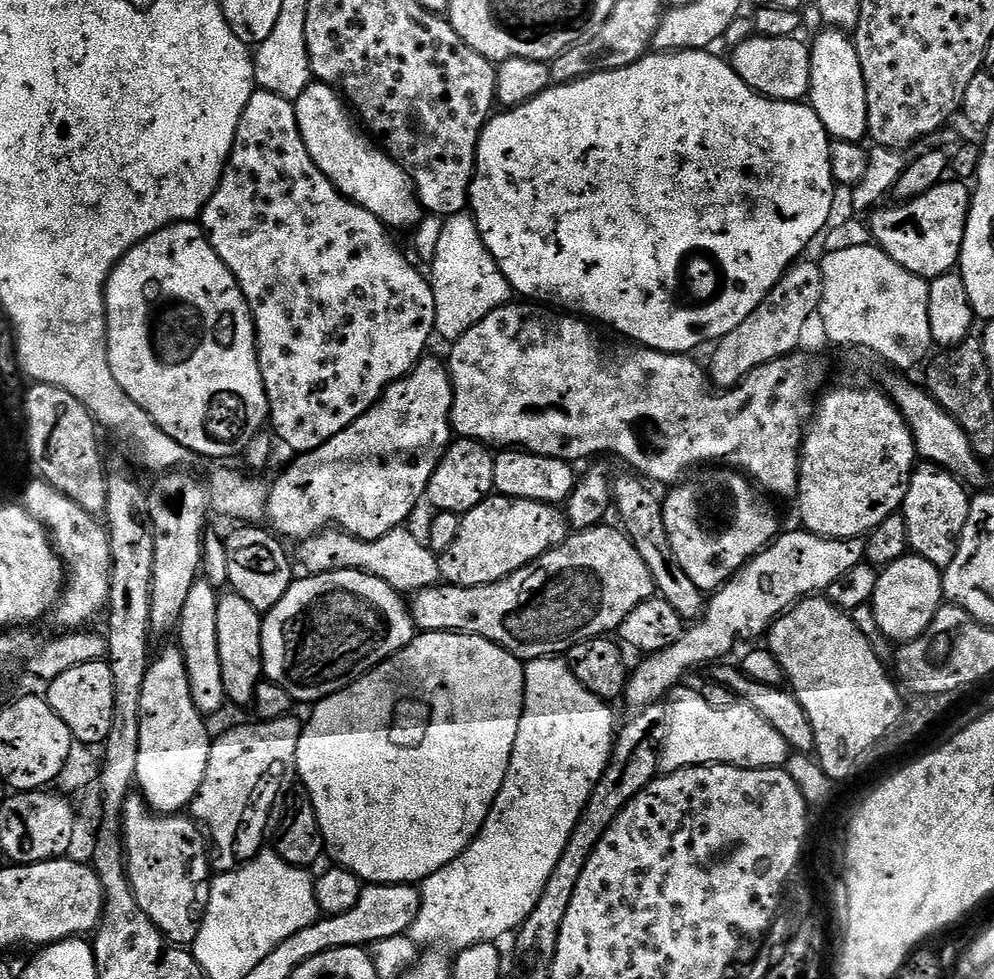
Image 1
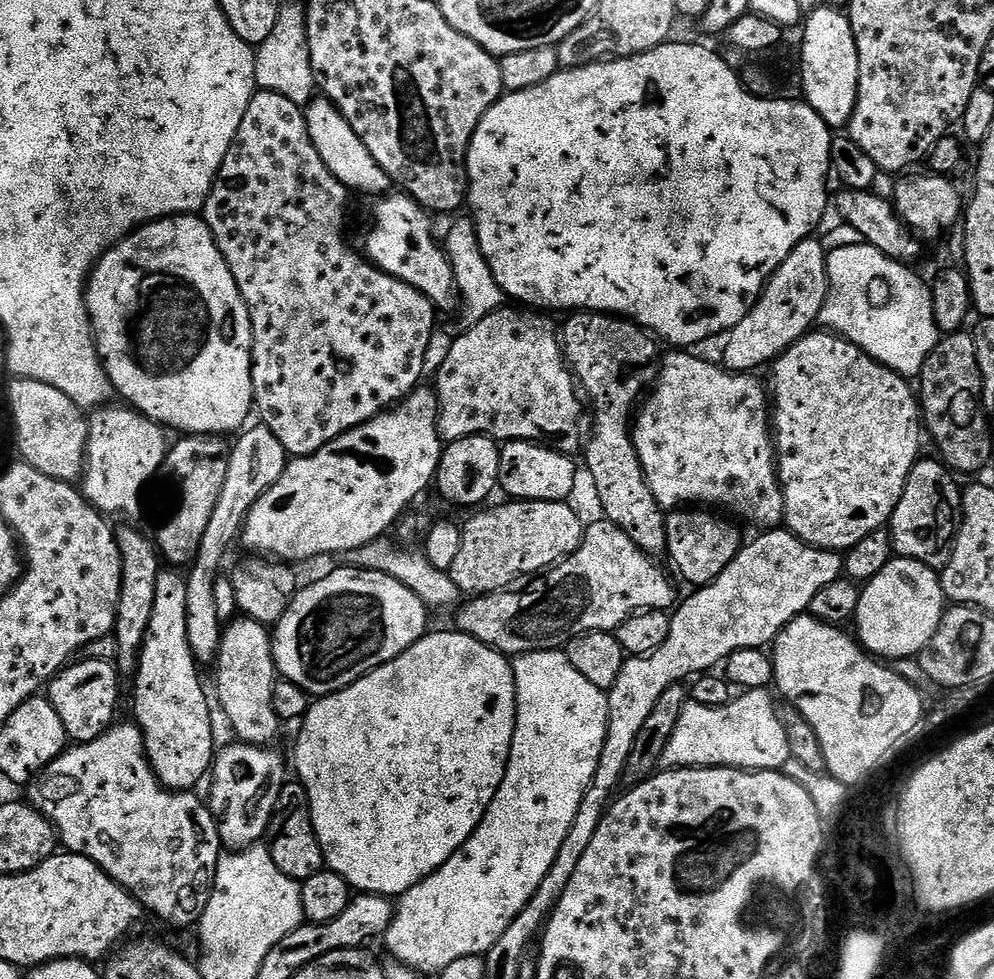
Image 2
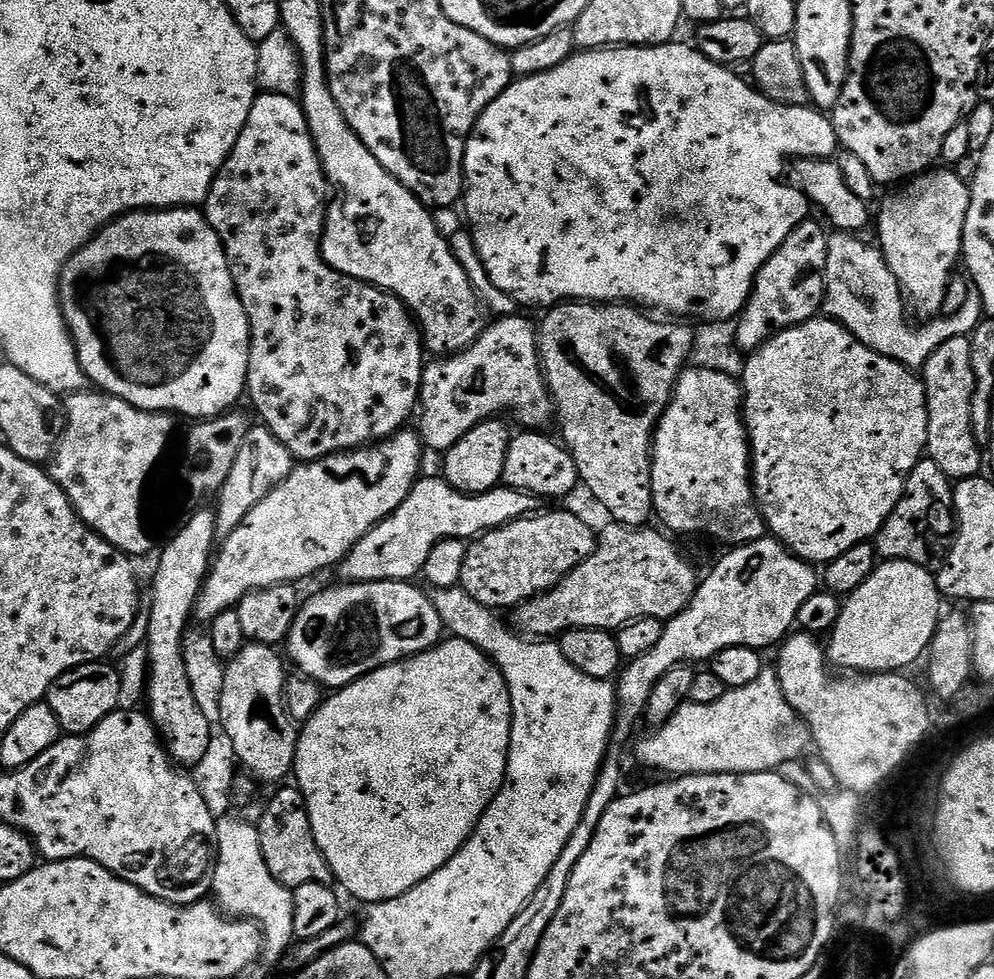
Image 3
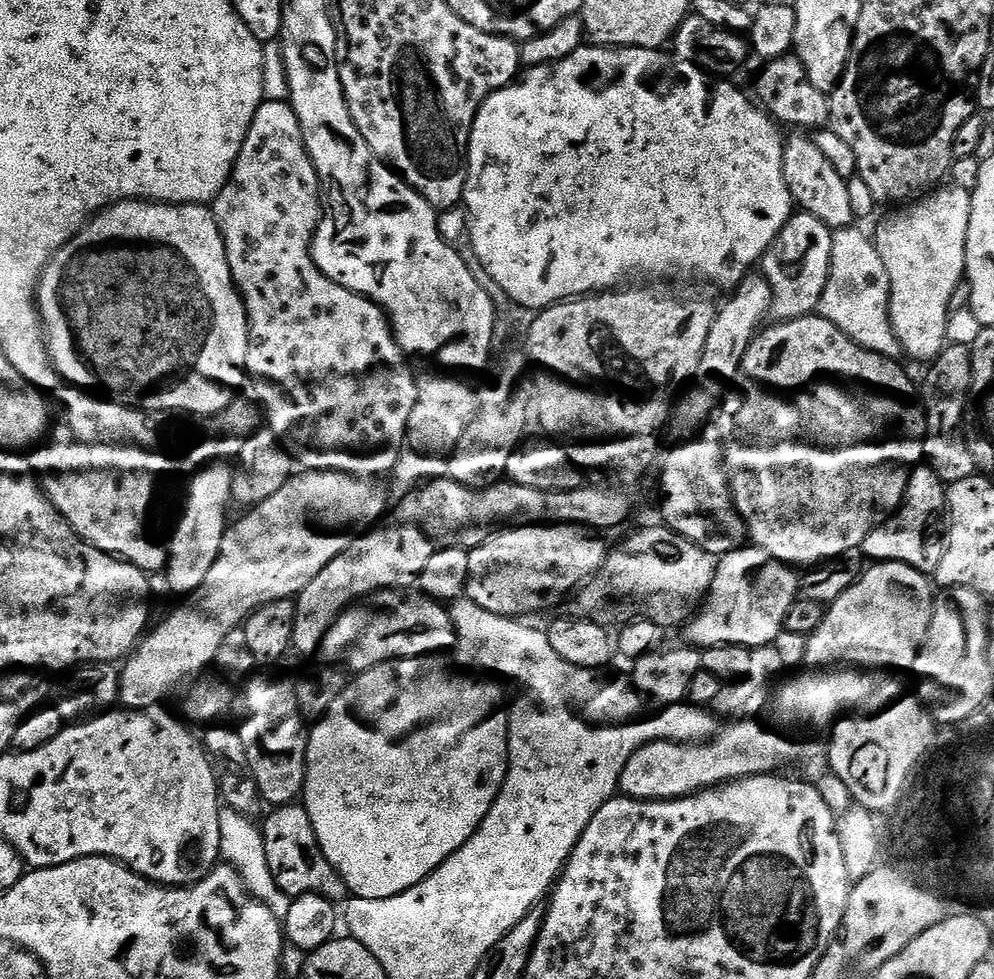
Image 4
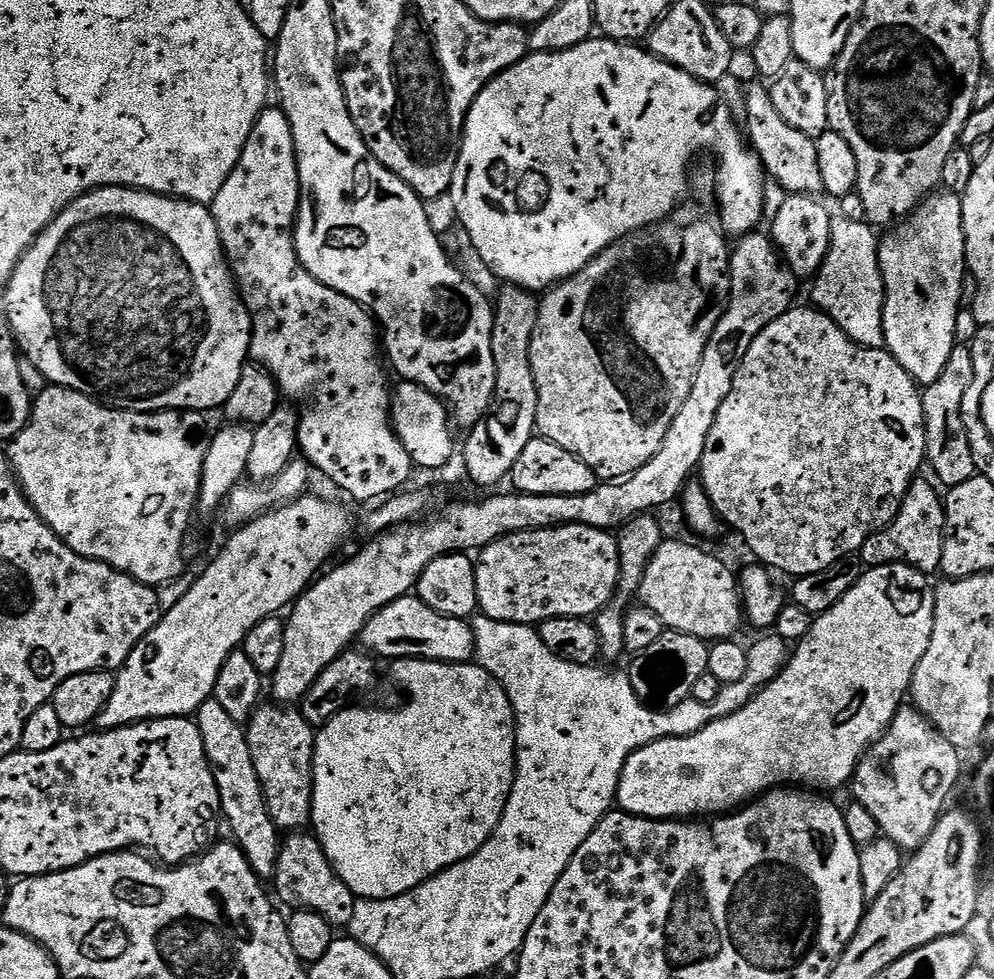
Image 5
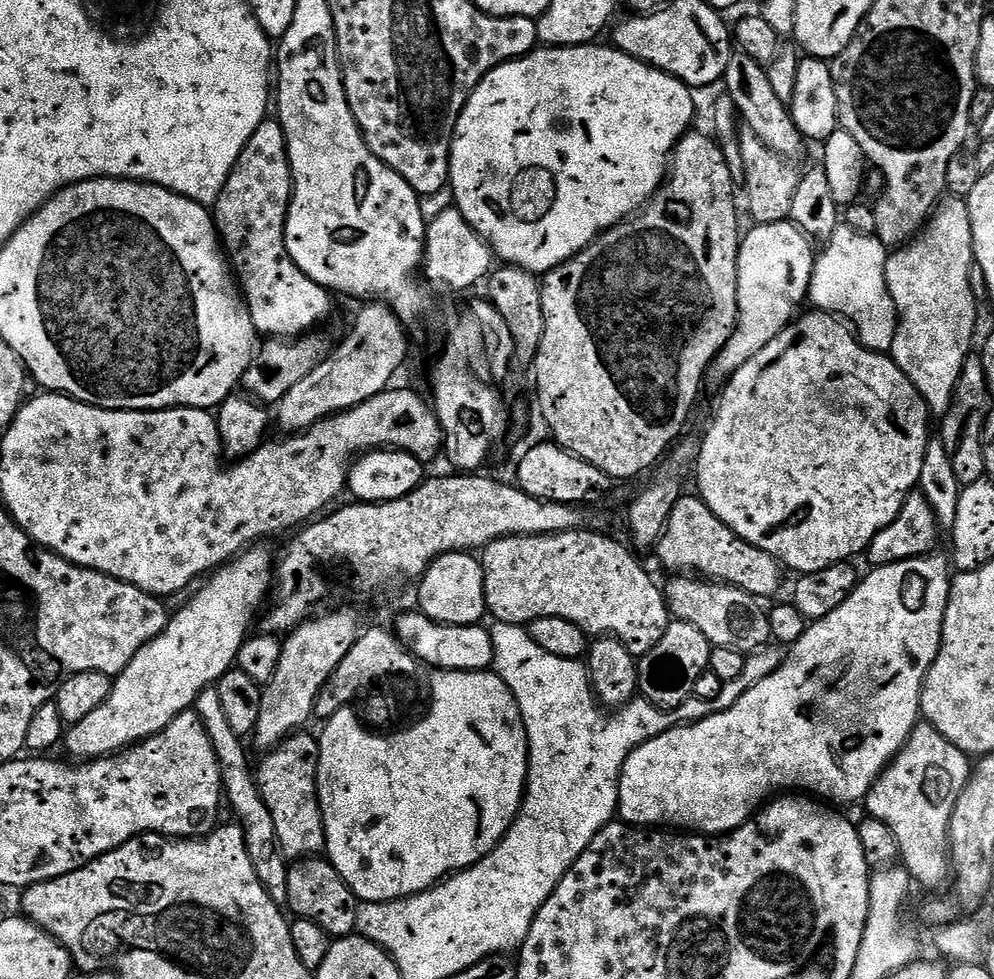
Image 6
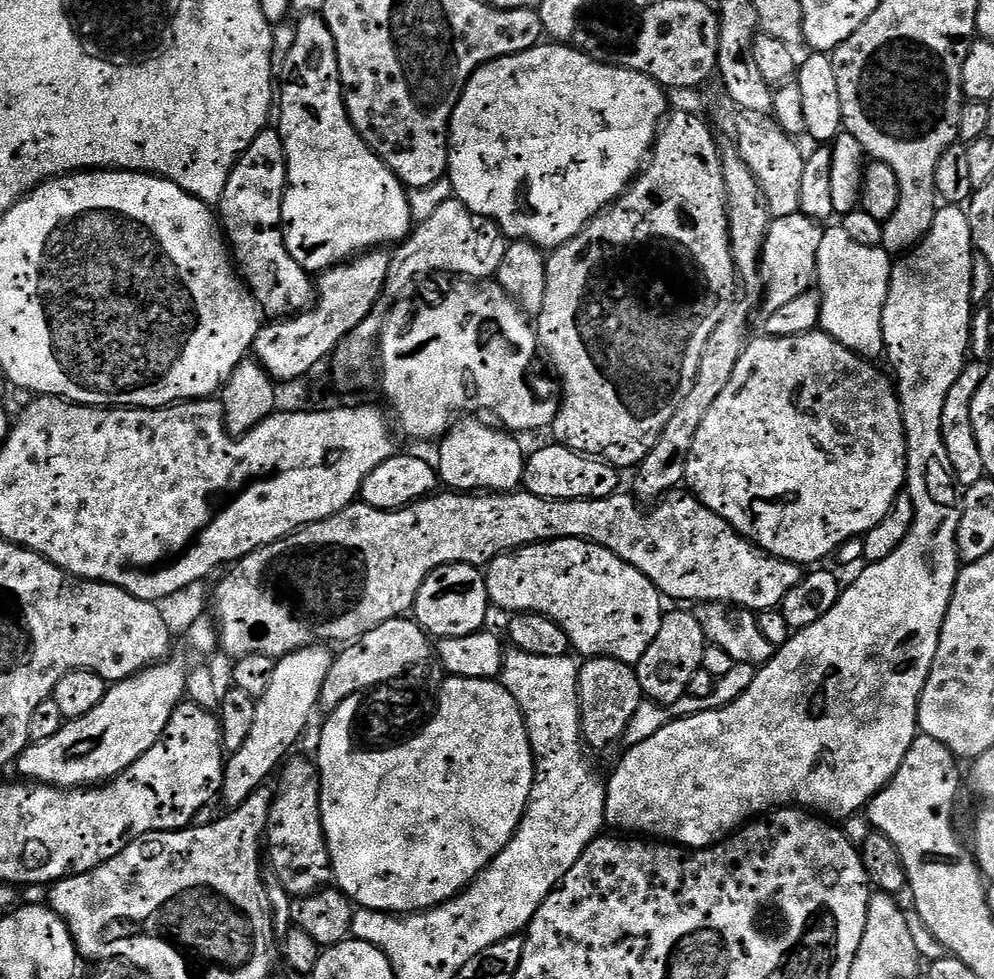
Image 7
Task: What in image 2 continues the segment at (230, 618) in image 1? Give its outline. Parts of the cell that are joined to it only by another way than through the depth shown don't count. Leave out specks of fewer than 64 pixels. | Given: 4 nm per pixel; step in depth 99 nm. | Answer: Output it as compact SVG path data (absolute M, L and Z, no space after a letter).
M240 614L236 619L229 620L223 625L220 633L220 648L216 652L214 669L216 668L216 696L220 699L220 708L232 727L232 732L241 744L258 744L268 746L272 739L279 734L282 721L274 714L274 686L278 679L274 654L272 653L272 632L248 616Z

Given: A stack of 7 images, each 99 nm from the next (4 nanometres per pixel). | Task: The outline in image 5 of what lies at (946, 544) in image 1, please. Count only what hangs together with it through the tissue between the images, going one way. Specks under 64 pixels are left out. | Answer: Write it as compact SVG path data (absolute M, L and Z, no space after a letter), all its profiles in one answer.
M923 478L913 480L891 524L881 528L860 547L859 559L868 568L877 568L883 564L909 564L925 574L932 574L932 571L935 573L939 569L948 519L944 513L941 493L940 496L936 493L937 485L931 479L928 480Z

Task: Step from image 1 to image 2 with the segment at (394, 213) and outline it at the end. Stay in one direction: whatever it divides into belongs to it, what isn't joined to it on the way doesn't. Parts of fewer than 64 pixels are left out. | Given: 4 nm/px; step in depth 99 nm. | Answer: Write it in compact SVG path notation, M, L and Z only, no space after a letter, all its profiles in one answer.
M327 98L313 99L307 105L304 117L310 130L310 138L318 150L322 162L326 162L330 174L334 174L334 178L341 180L345 188L353 193L369 192L372 198L389 191L390 181L386 170L382 170L382 166L378 166L378 162L374 162L374 154L370 154L370 150L366 150L366 146L362 146L362 138L358 138L358 134L354 134L350 122L346 122L346 118L342 118L342 114L331 100Z

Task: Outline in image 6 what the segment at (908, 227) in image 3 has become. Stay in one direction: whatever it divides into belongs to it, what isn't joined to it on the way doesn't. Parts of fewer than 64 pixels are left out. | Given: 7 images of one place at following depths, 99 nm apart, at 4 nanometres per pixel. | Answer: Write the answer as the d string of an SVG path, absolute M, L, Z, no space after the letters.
M954 195L941 199L935 212L929 216L927 224L920 229L920 235L895 249L886 262L888 293L892 295L892 306L898 313L894 320L890 355L908 375L910 382L920 393L921 401L929 409L932 407L942 410L951 403L956 383L962 374L966 349L964 340L960 337L960 327L964 324L968 307L973 307L974 304L970 290L970 266L973 262L968 202L967 199Z

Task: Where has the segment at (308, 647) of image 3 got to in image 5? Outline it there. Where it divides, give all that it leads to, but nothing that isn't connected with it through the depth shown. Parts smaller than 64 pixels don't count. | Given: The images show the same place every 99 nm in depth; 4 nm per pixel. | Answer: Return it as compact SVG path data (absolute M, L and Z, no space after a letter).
M415 594L398 598L371 616L364 623L363 640L363 647L369 653L385 656L388 662L419 658L442 660L446 664L466 664L473 659L476 650L472 625L468 620L439 616Z

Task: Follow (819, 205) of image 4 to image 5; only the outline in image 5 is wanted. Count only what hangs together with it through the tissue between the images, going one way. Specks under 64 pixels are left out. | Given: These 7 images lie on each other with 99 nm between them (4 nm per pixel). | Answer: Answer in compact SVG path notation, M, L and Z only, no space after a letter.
M763 83L760 84L750 85L744 96L744 116L748 119L746 136L752 151L771 179L780 184L786 193L797 196L823 193L825 187L817 141L802 134L802 130L794 130L794 126L790 126L790 122L786 122L782 114L778 114L771 91Z

